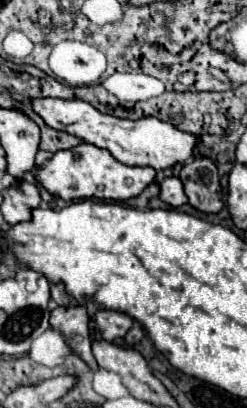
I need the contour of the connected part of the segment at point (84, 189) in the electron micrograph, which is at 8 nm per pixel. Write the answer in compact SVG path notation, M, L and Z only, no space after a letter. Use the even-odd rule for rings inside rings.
M80 143L74 149L54 153L52 159L40 171L36 171L36 177L52 195L64 201L78 201L78 199L92 199L92 197L104 201L112 201L112 199L126 201L140 195L150 183L154 183L156 169L124 165L116 161L110 151L104 151L90 143Z

